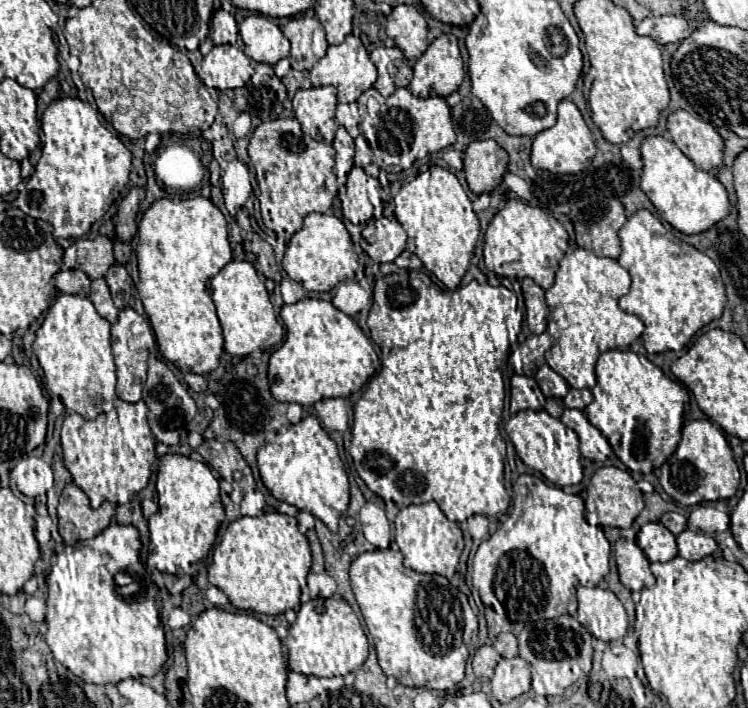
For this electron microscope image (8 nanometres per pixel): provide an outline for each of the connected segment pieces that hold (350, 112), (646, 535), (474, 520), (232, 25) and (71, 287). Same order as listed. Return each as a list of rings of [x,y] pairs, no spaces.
[[[338,105],[336,109],[336,123],[342,125],[352,137],[358,137],[360,135],[360,129],[358,129],[358,123],[360,123],[360,115],[358,115],[358,109],[356,105]]]
[[[648,523],[638,533],[638,545],[650,561],[666,563],[678,555],[676,537],[662,523]]]
[[[472,515],[468,519],[468,531],[472,539],[484,539],[488,536],[488,517],[486,515]]]
[[[220,9],[214,13],[212,17],[212,29],[210,29],[210,37],[214,41],[214,45],[236,45],[236,37],[238,37],[238,25],[234,15],[230,15],[228,11]]]
[[[72,269],[72,271],[60,271],[54,275],[56,289],[66,295],[78,295],[78,297],[88,297],[90,293],[90,279],[84,271]]]

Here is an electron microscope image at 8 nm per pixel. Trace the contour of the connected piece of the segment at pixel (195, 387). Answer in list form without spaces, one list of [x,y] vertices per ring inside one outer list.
[[[186,373],[186,375],[184,375],[184,381],[186,381],[186,385],[188,385],[192,391],[196,391],[196,393],[206,391],[206,377],[204,377],[204,375]]]

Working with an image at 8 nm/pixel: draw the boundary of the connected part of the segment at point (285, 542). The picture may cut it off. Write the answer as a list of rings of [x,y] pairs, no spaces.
[[[270,511],[262,517],[240,517],[228,525],[212,557],[208,581],[222,589],[230,603],[240,611],[278,615],[286,609],[300,607],[302,591],[296,573],[308,573],[310,565],[310,545],[308,539],[298,531],[296,519]]]

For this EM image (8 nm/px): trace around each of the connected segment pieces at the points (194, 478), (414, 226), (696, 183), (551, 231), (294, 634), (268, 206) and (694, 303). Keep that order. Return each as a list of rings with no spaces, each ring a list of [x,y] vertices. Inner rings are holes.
[[[168,453],[160,459],[158,479],[158,513],[148,519],[150,525],[150,555],[148,565],[172,573],[172,575],[192,575],[196,565],[204,561],[216,541],[220,523],[224,521],[224,507],[220,501],[218,479],[212,475],[210,467],[202,461]]]
[[[434,165],[414,181],[402,185],[394,201],[396,219],[408,233],[408,251],[414,253],[446,287],[456,289],[470,267],[470,259],[480,237],[480,221],[456,175]]]
[[[646,137],[642,141],[642,161],[644,161],[644,171],[642,171],[642,181],[640,187],[656,207],[662,219],[666,219],[676,231],[684,235],[698,235],[700,231],[708,231],[708,227],[714,227],[720,219],[724,219],[730,211],[730,201],[724,185],[716,179],[712,173],[704,173],[696,169],[696,165],[666,137]]]
[[[510,199],[490,221],[484,235],[484,261],[500,277],[530,277],[542,289],[554,283],[556,267],[568,249],[566,229],[540,207],[530,207],[520,199]]]
[[[340,597],[312,599],[298,611],[298,619],[288,629],[284,641],[288,647],[288,665],[294,673],[314,677],[344,677],[356,671],[368,657],[368,639],[352,607]]]
[[[274,119],[274,121],[260,123],[250,137],[248,155],[250,155],[250,161],[256,169],[256,181],[260,187],[258,199],[260,199],[262,221],[274,233],[294,235],[302,227],[302,221],[308,213],[328,213],[332,209],[332,201],[338,191],[336,175],[332,173],[334,147],[328,143],[318,143],[312,137],[304,135],[300,129],[300,123],[296,119]]]
[[[648,209],[636,211],[620,229],[622,253],[618,263],[630,273],[632,285],[620,299],[620,309],[642,319],[642,341],[648,353],[680,351],[710,321],[718,319],[726,307],[726,293],[714,261],[676,239]]]

